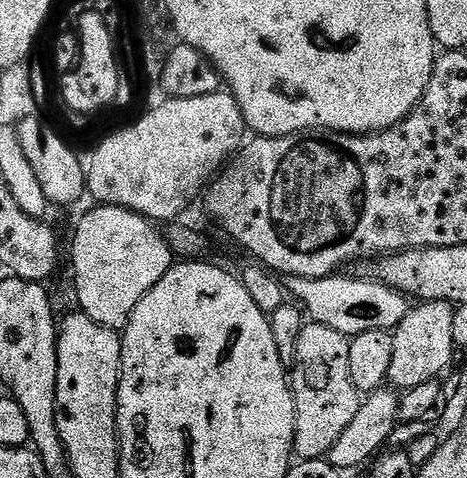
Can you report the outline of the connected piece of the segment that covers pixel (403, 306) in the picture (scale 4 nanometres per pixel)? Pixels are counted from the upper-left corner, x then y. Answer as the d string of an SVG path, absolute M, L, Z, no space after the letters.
M335 274L331 277L290 277L285 280L285 292L294 298L307 313L307 316L317 325L328 326L331 330L340 334L353 337L364 331L374 330L395 330L400 325L402 319L408 314L410 303L404 294L384 285L375 279L354 279L352 277L342 277L343 274Z

